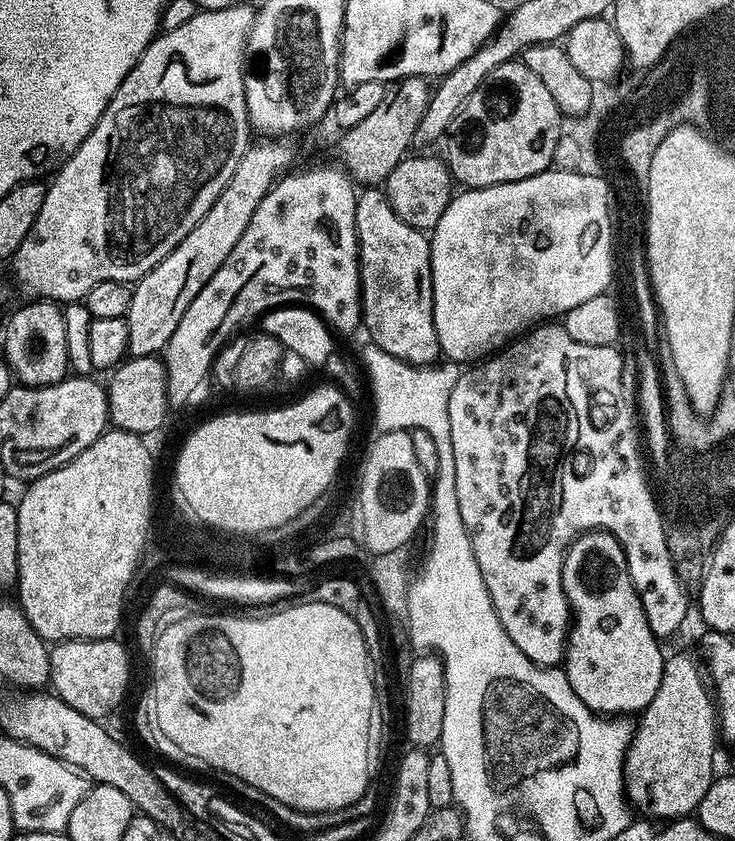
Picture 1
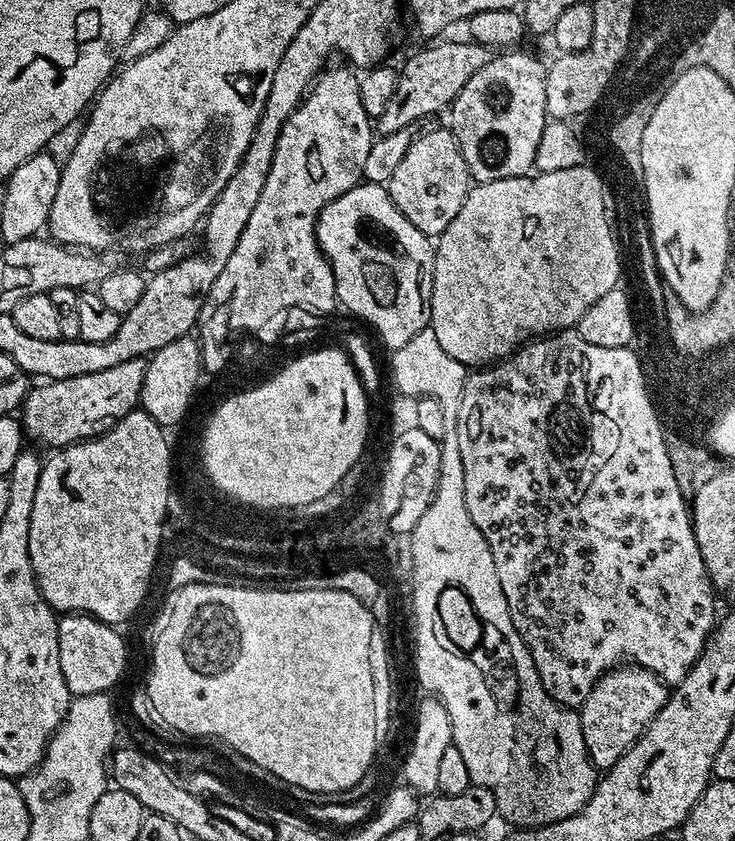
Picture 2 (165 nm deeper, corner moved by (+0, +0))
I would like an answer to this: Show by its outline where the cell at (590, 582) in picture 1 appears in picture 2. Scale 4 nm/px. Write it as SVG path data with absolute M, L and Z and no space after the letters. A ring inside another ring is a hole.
M617 666L592 687L578 715L588 757L597 770L613 768L622 754L638 742L662 706L666 706L669 691L669 685L639 666Z

